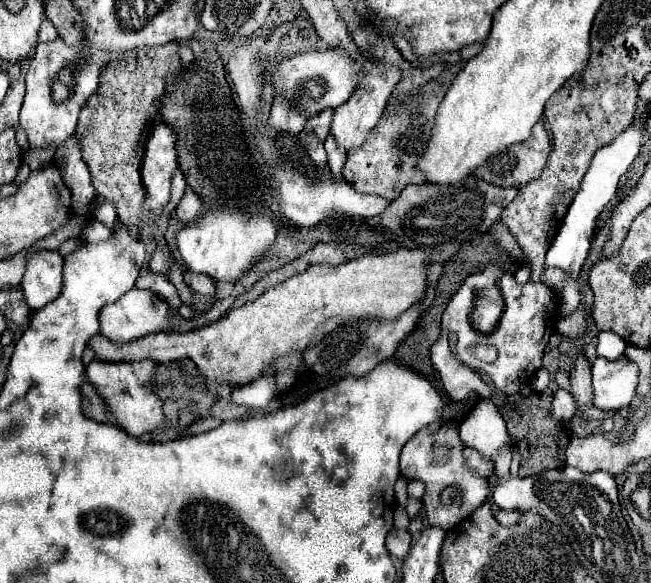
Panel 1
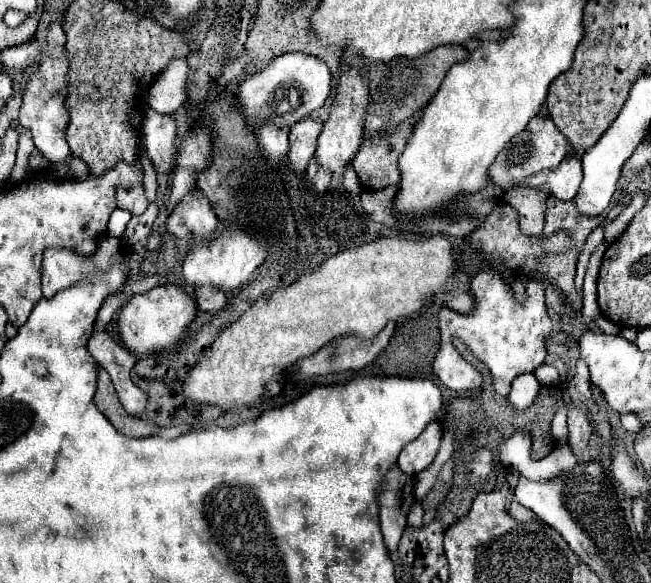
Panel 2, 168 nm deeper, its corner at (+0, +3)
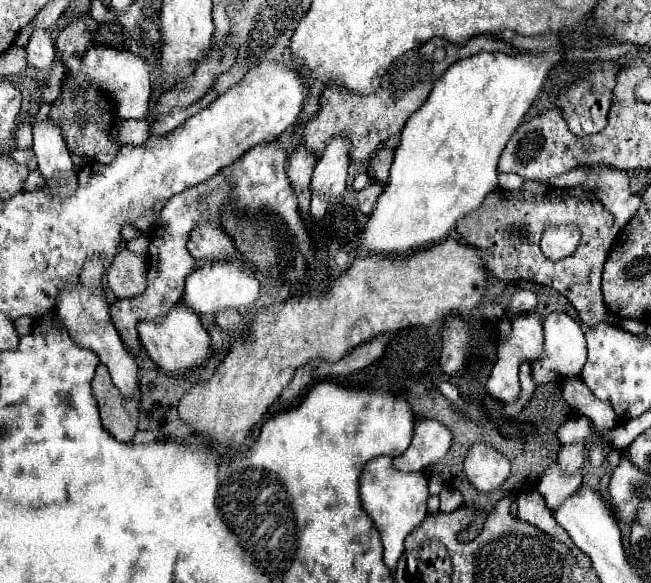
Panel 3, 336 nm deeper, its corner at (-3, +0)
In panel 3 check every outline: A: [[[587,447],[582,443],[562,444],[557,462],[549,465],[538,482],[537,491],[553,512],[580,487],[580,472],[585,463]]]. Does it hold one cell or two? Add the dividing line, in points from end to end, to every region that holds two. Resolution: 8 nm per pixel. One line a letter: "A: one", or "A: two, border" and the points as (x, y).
A: two, border (557, 462), (556, 464), (565, 474), (579, 473)

